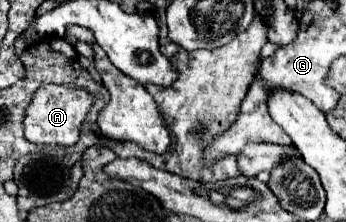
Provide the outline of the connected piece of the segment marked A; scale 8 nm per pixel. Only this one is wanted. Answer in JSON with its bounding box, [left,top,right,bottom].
[24,84,96,148]

